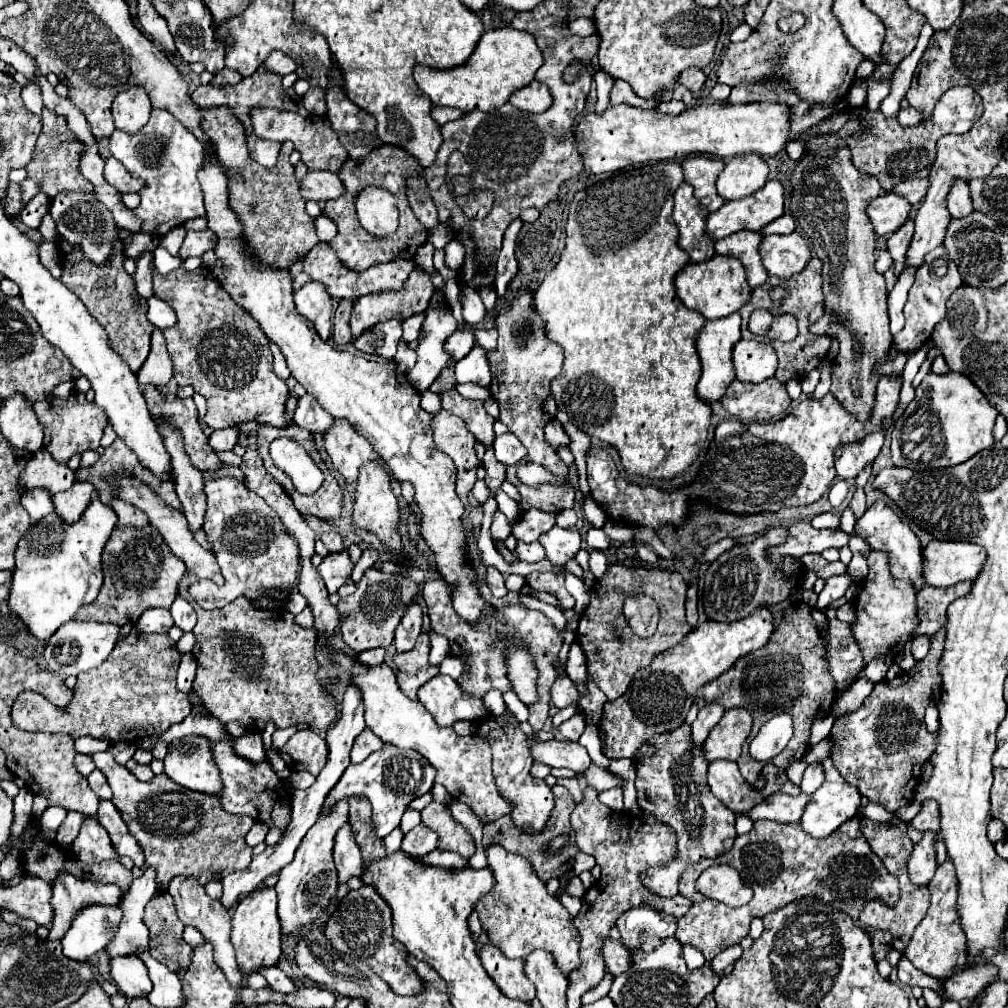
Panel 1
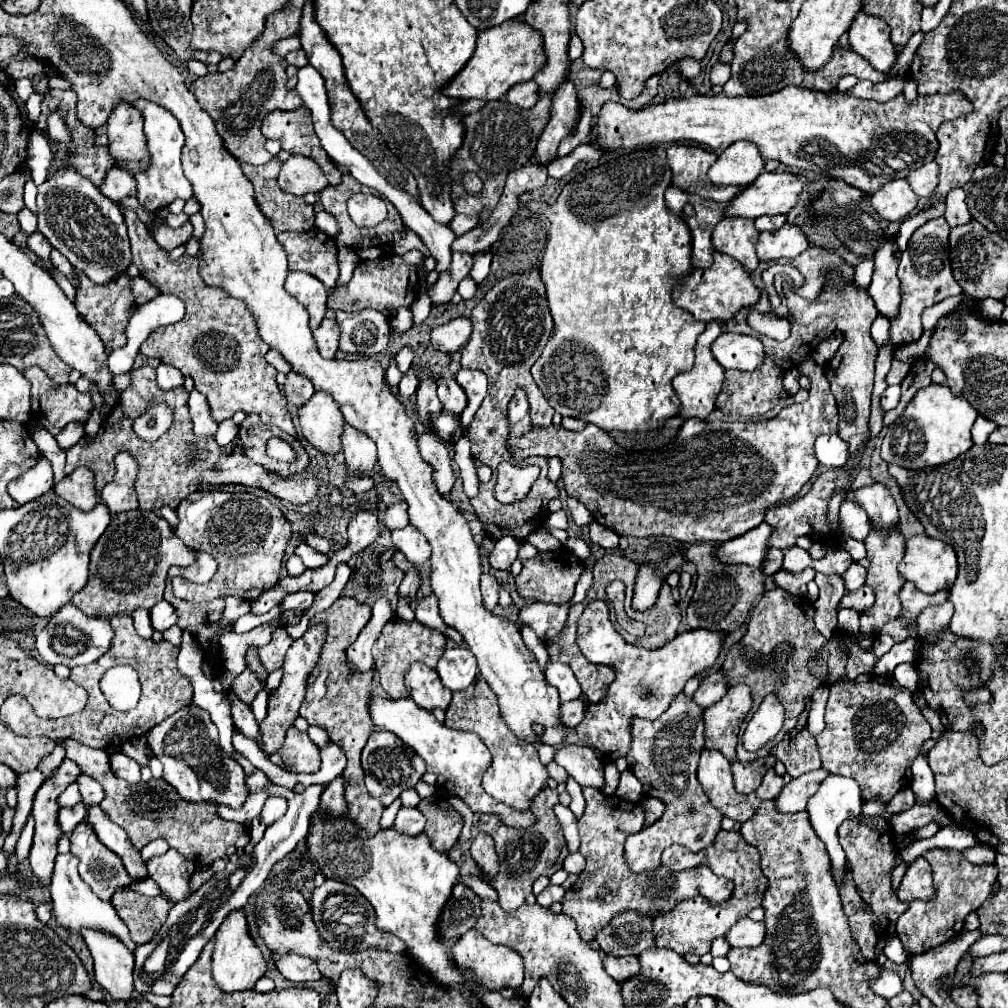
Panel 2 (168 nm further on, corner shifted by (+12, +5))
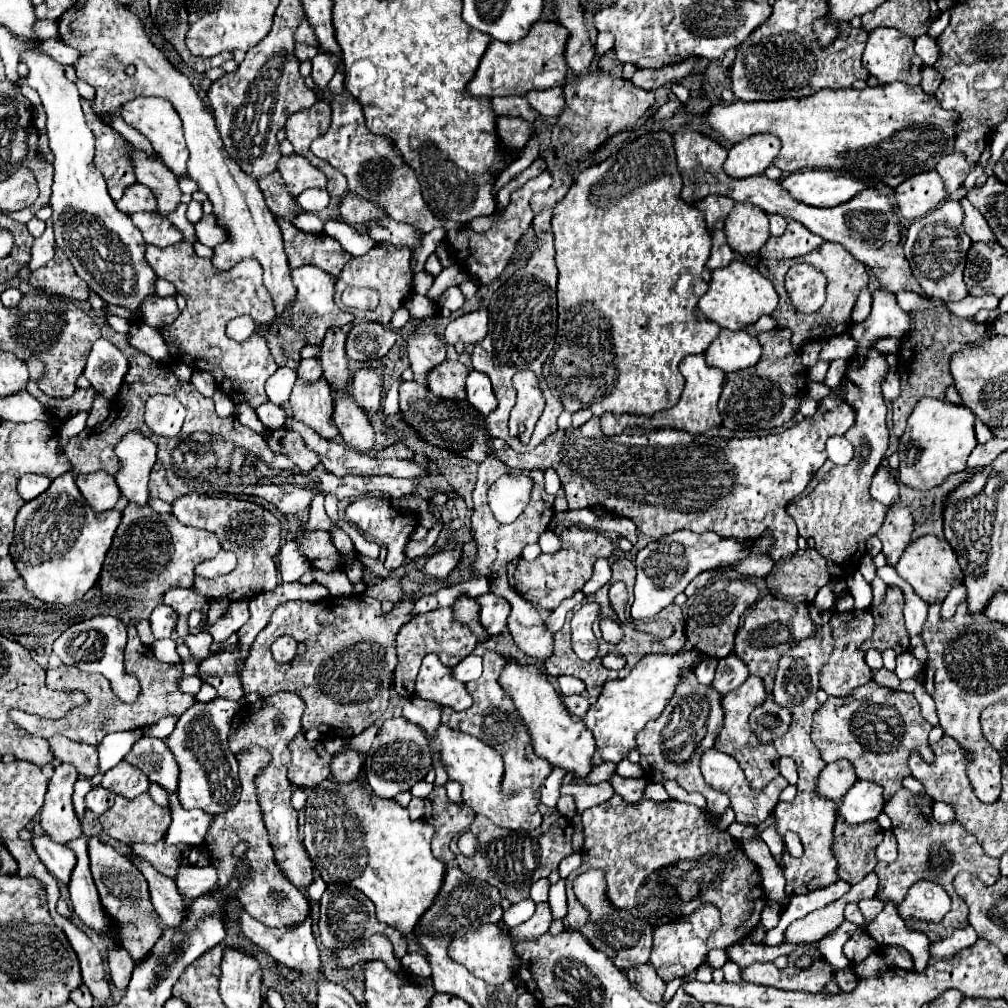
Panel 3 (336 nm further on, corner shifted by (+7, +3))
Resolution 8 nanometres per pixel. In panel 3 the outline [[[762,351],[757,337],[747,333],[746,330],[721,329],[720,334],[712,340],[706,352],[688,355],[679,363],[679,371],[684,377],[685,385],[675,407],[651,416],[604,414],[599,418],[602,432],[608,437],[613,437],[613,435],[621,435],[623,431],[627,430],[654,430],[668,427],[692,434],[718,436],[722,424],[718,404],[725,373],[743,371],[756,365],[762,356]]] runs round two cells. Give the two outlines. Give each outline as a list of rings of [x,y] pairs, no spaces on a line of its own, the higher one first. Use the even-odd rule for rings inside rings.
[[[721,329],[718,337],[715,337],[706,349],[706,363],[722,369],[725,373],[743,371],[758,363],[762,351],[757,337],[746,330]]]
[[[705,352],[685,357],[679,363],[679,371],[684,377],[685,385],[675,407],[651,416],[604,414],[599,418],[602,432],[608,437],[613,437],[613,435],[621,435],[623,431],[627,430],[654,430],[668,427],[684,430],[692,434],[708,435],[709,437],[718,436],[722,424],[718,404],[722,394],[725,371],[717,367],[708,366]]]

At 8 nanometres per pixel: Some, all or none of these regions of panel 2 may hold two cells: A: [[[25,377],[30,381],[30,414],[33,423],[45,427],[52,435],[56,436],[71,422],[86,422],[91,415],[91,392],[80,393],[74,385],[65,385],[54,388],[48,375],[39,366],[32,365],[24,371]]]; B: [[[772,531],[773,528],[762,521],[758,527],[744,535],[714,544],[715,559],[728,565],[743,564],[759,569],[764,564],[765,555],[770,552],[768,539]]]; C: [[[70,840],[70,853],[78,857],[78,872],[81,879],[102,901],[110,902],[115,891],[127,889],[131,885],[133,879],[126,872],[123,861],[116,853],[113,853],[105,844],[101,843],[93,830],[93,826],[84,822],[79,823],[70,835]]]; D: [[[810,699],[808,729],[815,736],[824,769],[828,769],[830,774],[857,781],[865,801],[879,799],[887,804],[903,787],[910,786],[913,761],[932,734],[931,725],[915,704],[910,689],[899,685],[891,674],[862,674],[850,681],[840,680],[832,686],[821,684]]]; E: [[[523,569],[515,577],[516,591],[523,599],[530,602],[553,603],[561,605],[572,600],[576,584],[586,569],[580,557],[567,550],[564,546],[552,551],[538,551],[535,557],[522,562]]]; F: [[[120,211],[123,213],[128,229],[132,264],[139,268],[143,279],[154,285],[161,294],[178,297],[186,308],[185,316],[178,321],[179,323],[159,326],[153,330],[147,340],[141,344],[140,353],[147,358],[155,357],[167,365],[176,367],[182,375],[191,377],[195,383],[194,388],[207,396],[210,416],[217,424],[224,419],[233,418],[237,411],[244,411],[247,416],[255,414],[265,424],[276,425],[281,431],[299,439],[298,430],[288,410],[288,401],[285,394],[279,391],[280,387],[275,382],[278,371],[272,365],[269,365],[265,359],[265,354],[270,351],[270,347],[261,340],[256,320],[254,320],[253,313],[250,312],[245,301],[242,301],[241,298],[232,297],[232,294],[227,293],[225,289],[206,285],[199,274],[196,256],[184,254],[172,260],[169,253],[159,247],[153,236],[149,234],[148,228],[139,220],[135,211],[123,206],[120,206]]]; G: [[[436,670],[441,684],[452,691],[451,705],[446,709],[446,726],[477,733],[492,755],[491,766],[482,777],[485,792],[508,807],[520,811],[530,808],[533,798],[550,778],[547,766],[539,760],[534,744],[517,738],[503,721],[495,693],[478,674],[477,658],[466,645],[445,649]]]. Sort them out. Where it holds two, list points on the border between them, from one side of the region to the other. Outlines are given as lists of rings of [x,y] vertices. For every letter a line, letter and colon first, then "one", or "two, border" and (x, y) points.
A: one
B: one
C: one
D: two, border (830, 686), (823, 715), (823, 727), (815, 736)
E: one
F: one
G: two, border (477, 673), (467, 688), (452, 692)

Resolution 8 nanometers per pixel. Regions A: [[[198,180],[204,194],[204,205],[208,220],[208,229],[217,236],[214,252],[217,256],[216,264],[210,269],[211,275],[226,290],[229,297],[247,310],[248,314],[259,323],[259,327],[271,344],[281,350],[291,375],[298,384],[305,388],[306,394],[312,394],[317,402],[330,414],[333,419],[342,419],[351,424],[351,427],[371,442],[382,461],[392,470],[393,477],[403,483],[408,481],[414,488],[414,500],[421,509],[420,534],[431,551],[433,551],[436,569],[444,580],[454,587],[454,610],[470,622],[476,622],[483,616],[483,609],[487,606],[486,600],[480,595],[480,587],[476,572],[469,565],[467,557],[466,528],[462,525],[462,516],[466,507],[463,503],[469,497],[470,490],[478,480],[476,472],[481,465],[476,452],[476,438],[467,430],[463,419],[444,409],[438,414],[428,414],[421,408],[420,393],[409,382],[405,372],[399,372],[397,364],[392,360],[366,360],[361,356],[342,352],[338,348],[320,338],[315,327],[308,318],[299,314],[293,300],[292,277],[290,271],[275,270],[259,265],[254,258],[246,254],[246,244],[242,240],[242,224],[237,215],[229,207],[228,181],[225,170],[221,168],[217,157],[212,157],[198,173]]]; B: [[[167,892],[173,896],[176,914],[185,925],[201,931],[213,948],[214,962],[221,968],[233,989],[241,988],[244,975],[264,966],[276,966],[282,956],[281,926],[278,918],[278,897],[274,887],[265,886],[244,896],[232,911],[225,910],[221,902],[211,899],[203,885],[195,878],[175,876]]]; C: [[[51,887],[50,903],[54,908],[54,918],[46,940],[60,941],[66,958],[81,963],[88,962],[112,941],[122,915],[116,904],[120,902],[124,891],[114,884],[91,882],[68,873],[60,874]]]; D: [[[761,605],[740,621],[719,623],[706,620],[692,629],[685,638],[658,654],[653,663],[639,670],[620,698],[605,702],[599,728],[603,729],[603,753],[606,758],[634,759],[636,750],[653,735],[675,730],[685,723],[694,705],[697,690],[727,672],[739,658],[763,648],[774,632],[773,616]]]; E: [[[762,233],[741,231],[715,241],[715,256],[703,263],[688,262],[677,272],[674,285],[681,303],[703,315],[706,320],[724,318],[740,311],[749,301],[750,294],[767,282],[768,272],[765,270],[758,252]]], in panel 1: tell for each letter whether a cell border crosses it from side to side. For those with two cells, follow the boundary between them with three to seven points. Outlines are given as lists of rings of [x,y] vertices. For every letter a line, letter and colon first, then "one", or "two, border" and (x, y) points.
A: two, border (434, 416), (430, 423), (434, 444), (452, 460), (456, 470), (454, 489), (462, 500)
B: two, border (231, 912), (230, 942), (234, 949), (236, 962), (244, 974)
C: two, border (115, 905), (101, 905), (98, 903), (86, 906), (72, 920), (67, 931), (59, 940)
D: one
E: two, border (716, 254), (728, 254), (735, 257), (744, 268), (746, 282), (752, 290)

